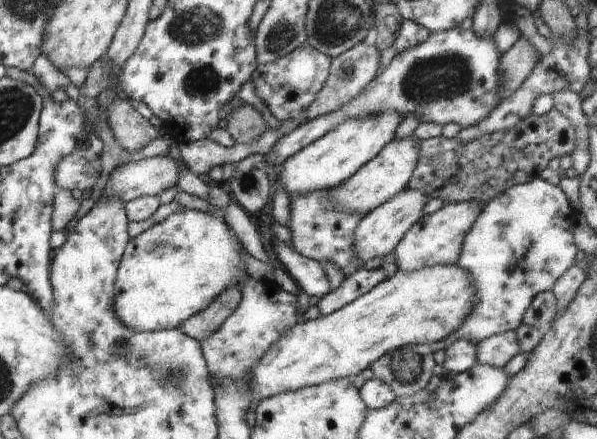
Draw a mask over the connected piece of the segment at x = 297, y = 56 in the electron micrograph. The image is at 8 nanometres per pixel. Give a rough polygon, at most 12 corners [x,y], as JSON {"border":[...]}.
{"border":[[309,44],[258,66],[255,94],[279,122],[301,120],[330,60]]}

